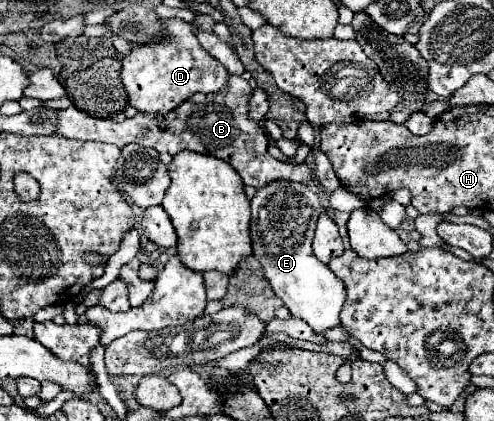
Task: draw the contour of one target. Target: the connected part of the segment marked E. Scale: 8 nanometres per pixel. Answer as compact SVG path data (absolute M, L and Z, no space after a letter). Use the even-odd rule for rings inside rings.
M271 182L271 186L257 190L255 198L251 200L251 210L253 210L253 218L251 218L253 256L261 262L267 282L271 284L273 292L283 300L283 304L289 308L291 316L305 320L319 334L341 326L339 314L341 314L341 308L347 300L345 284L311 250L315 224L317 224L319 212L323 210L319 196L309 186L299 184L299 182Z

